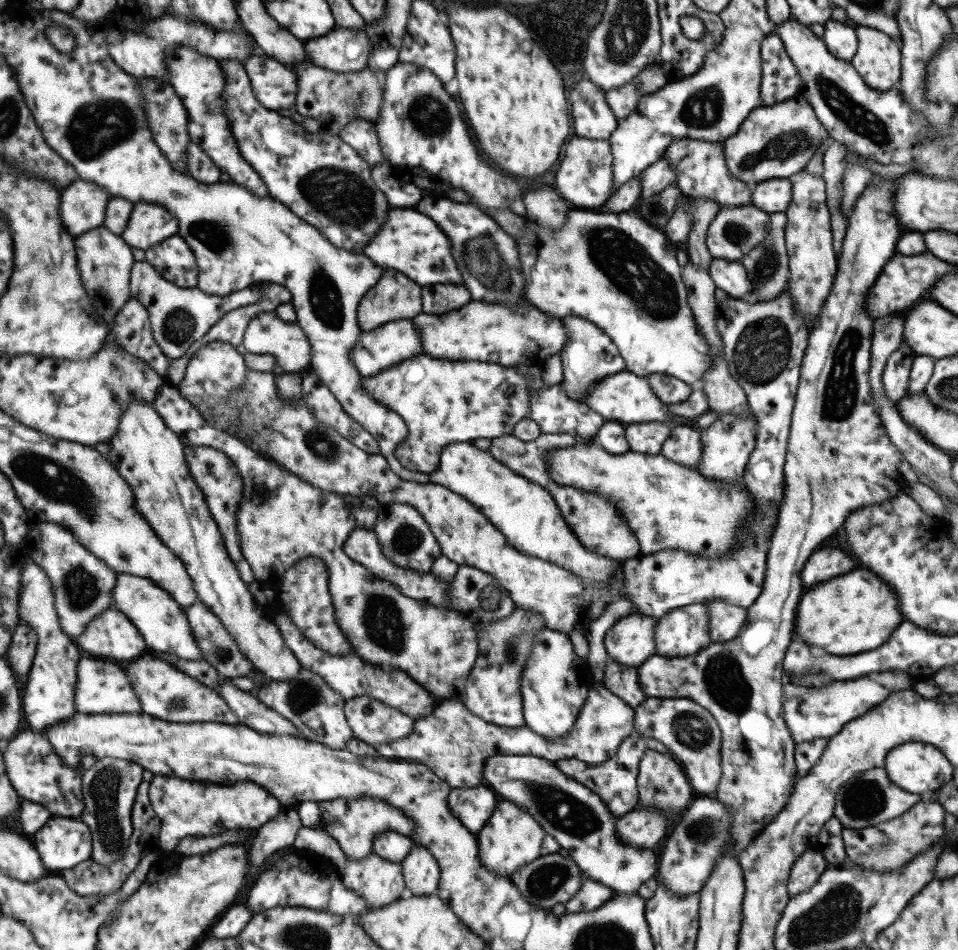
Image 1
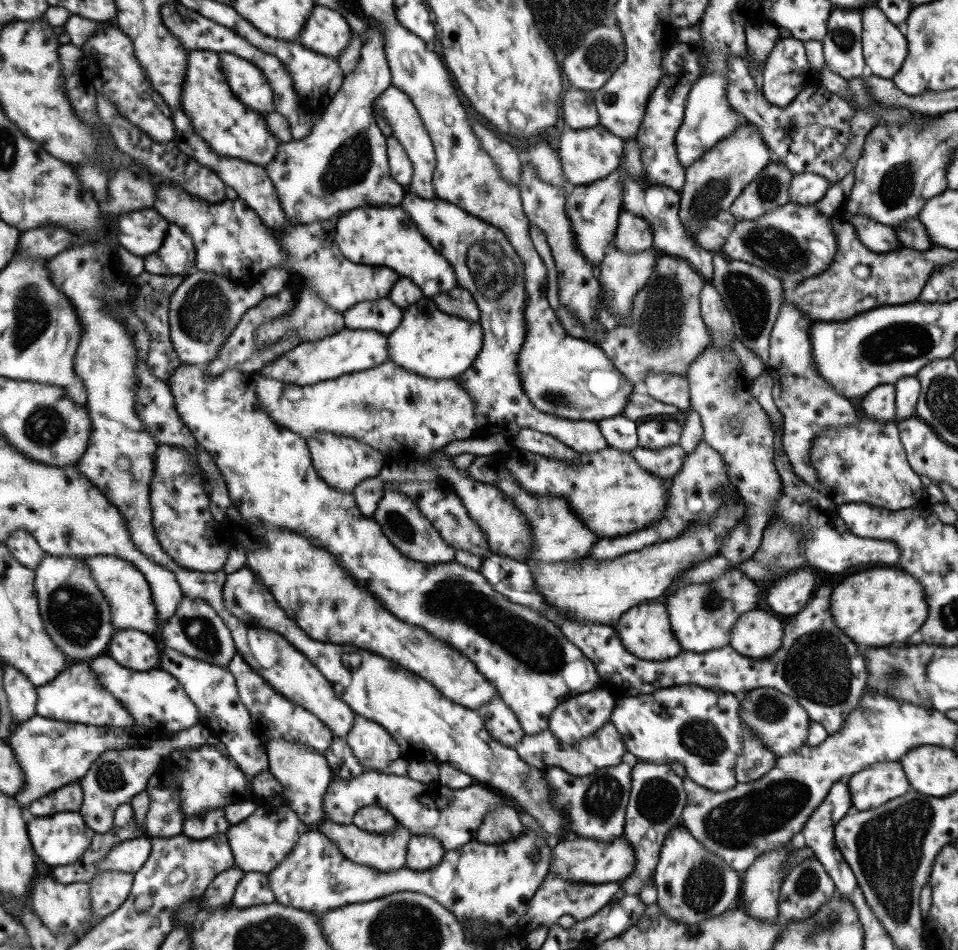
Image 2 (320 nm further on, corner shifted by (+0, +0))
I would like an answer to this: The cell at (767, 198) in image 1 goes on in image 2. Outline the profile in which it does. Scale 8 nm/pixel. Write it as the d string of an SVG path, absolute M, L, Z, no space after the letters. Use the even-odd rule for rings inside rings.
M815 173L792 174L788 193L790 202L811 206L825 194L830 185L828 180Z

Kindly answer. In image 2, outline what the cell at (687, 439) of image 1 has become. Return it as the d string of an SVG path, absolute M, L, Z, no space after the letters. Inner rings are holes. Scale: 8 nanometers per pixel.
M678 444L657 450L635 447L628 453L643 470L667 481L679 470L686 457Z

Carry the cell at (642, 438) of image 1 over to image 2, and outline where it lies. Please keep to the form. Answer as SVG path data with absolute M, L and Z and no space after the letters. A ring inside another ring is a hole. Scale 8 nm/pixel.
M672 420L640 423L636 426L637 447L657 450L677 445L681 429L679 424Z

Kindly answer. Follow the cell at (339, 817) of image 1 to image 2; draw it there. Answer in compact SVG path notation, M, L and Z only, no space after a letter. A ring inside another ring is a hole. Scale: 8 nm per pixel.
M364 770L359 776L343 780L333 778L323 795L323 821L335 824L352 823L352 816L361 807L375 805L385 809L399 826L410 835L435 837L446 851L459 848L475 838L475 831L490 810L501 805L510 805L501 794L482 784L444 790L435 784L424 784L403 776Z

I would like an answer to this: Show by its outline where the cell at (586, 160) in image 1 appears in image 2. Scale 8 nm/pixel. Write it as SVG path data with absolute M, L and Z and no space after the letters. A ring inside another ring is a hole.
M601 125L586 129L565 128L559 139L558 153L563 176L569 182L570 187L586 185L590 182L598 182L610 172L613 172L620 164L622 158L624 140L611 134Z

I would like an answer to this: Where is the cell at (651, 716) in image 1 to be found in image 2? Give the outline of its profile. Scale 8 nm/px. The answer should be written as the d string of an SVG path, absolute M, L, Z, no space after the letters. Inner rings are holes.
M678 685L653 694L617 700L609 721L622 738L625 751L637 761L653 765L679 763L700 787L723 792L736 785L735 758L742 746L737 722L739 699L732 693L715 694L696 685Z

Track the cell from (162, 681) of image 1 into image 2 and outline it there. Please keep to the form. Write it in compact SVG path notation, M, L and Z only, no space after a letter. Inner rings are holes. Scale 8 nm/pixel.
M101 654L101 658L87 660L91 672L98 678L98 683L115 698L123 709L133 719L134 726L143 726L155 730L163 735L170 735L191 729L198 724L199 713L195 705L186 696L185 691L179 685L179 681L168 672L159 668L137 672L119 666L107 654Z

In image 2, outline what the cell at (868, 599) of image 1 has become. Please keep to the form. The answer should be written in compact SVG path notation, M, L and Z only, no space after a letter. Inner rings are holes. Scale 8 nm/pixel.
M881 566L881 568L865 568L857 570L851 574L841 576L845 578L841 584L834 584L830 596L830 613L835 626L839 627L858 646L889 646L895 642L905 642L907 638L919 630L927 616L927 604L925 604L926 594L923 586L919 584L906 572L899 570L895 566Z

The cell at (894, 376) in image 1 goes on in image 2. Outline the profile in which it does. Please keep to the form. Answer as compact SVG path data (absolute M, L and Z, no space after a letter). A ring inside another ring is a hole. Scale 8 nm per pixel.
M879 385L865 393L859 404L861 412L875 421L891 421L895 414L894 386Z

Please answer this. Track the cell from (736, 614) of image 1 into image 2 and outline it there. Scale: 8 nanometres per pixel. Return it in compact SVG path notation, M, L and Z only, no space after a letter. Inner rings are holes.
M755 608L744 612L731 629L728 645L742 657L767 658L781 646L783 623L768 610Z

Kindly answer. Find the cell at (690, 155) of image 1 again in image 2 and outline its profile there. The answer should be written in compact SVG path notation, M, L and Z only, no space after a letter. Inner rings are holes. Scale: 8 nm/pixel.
M769 161L760 173L752 178L741 191L741 194L731 203L728 212L736 221L755 221L761 215L773 211L779 206L783 206L790 202L789 183L792 172L784 165L780 166Z

